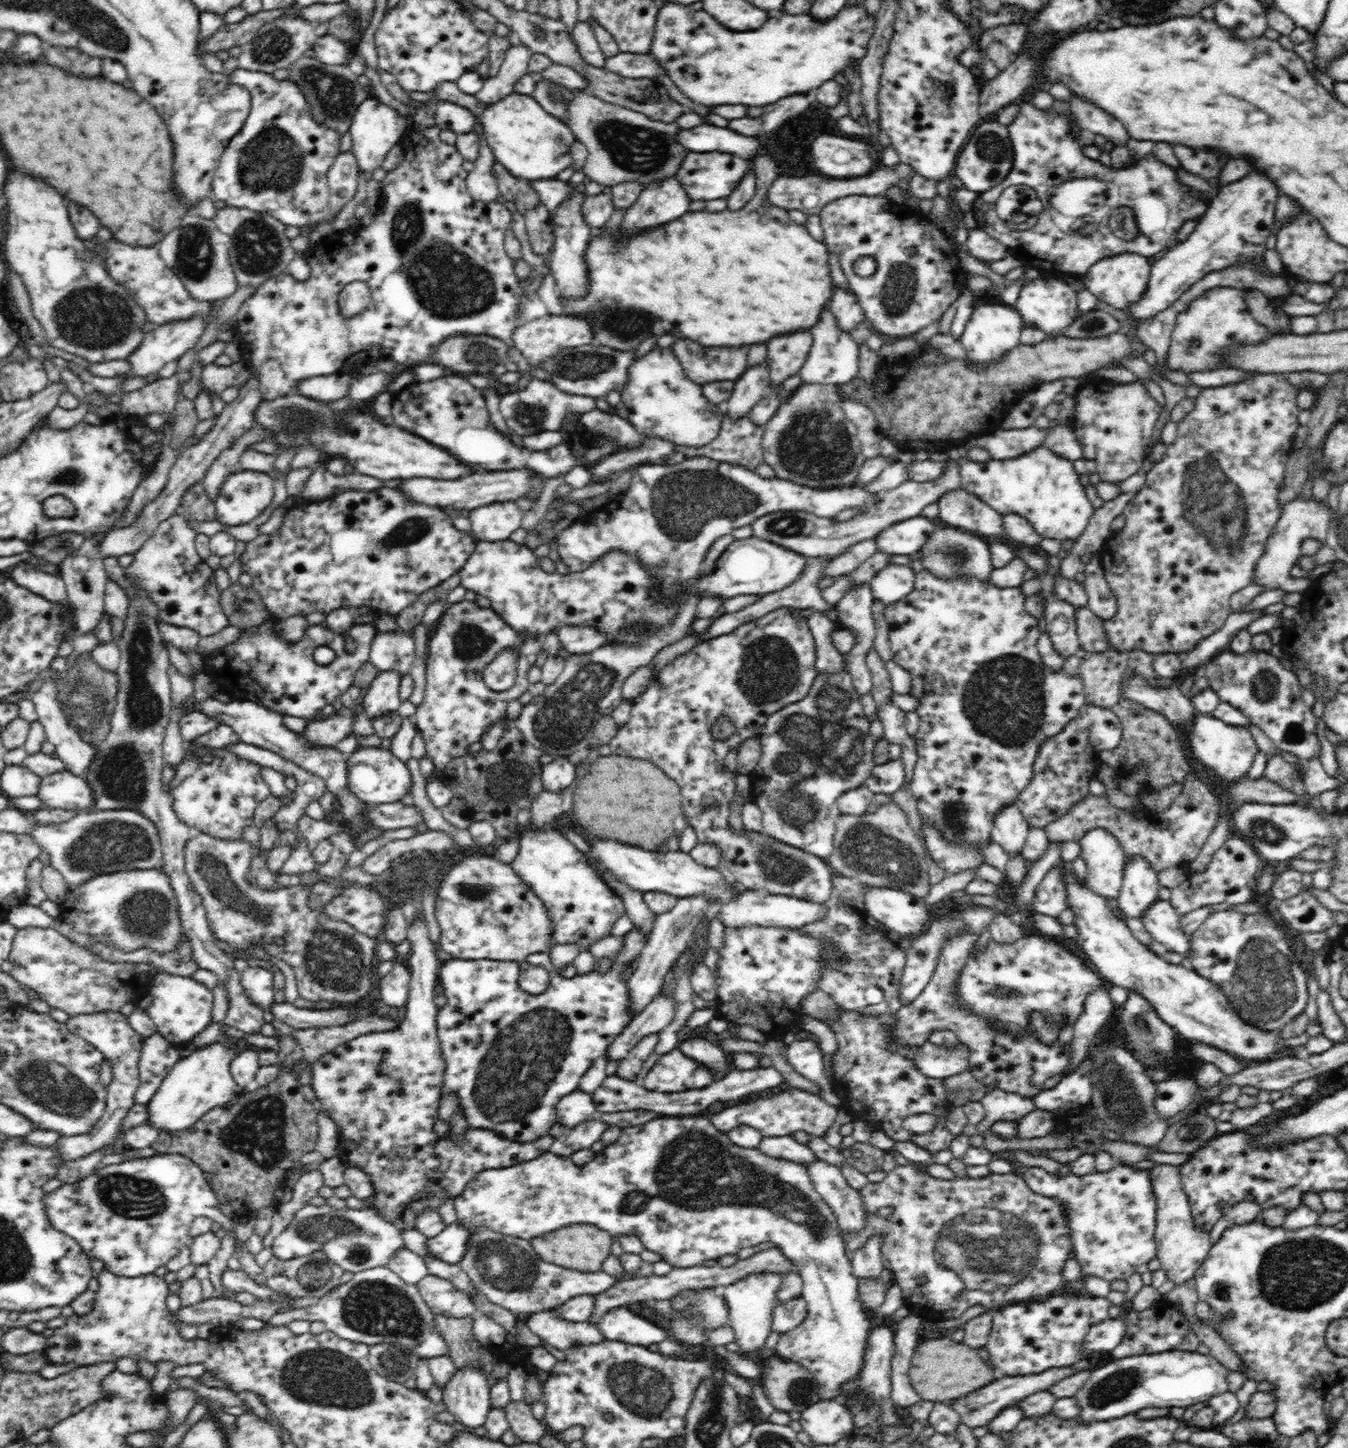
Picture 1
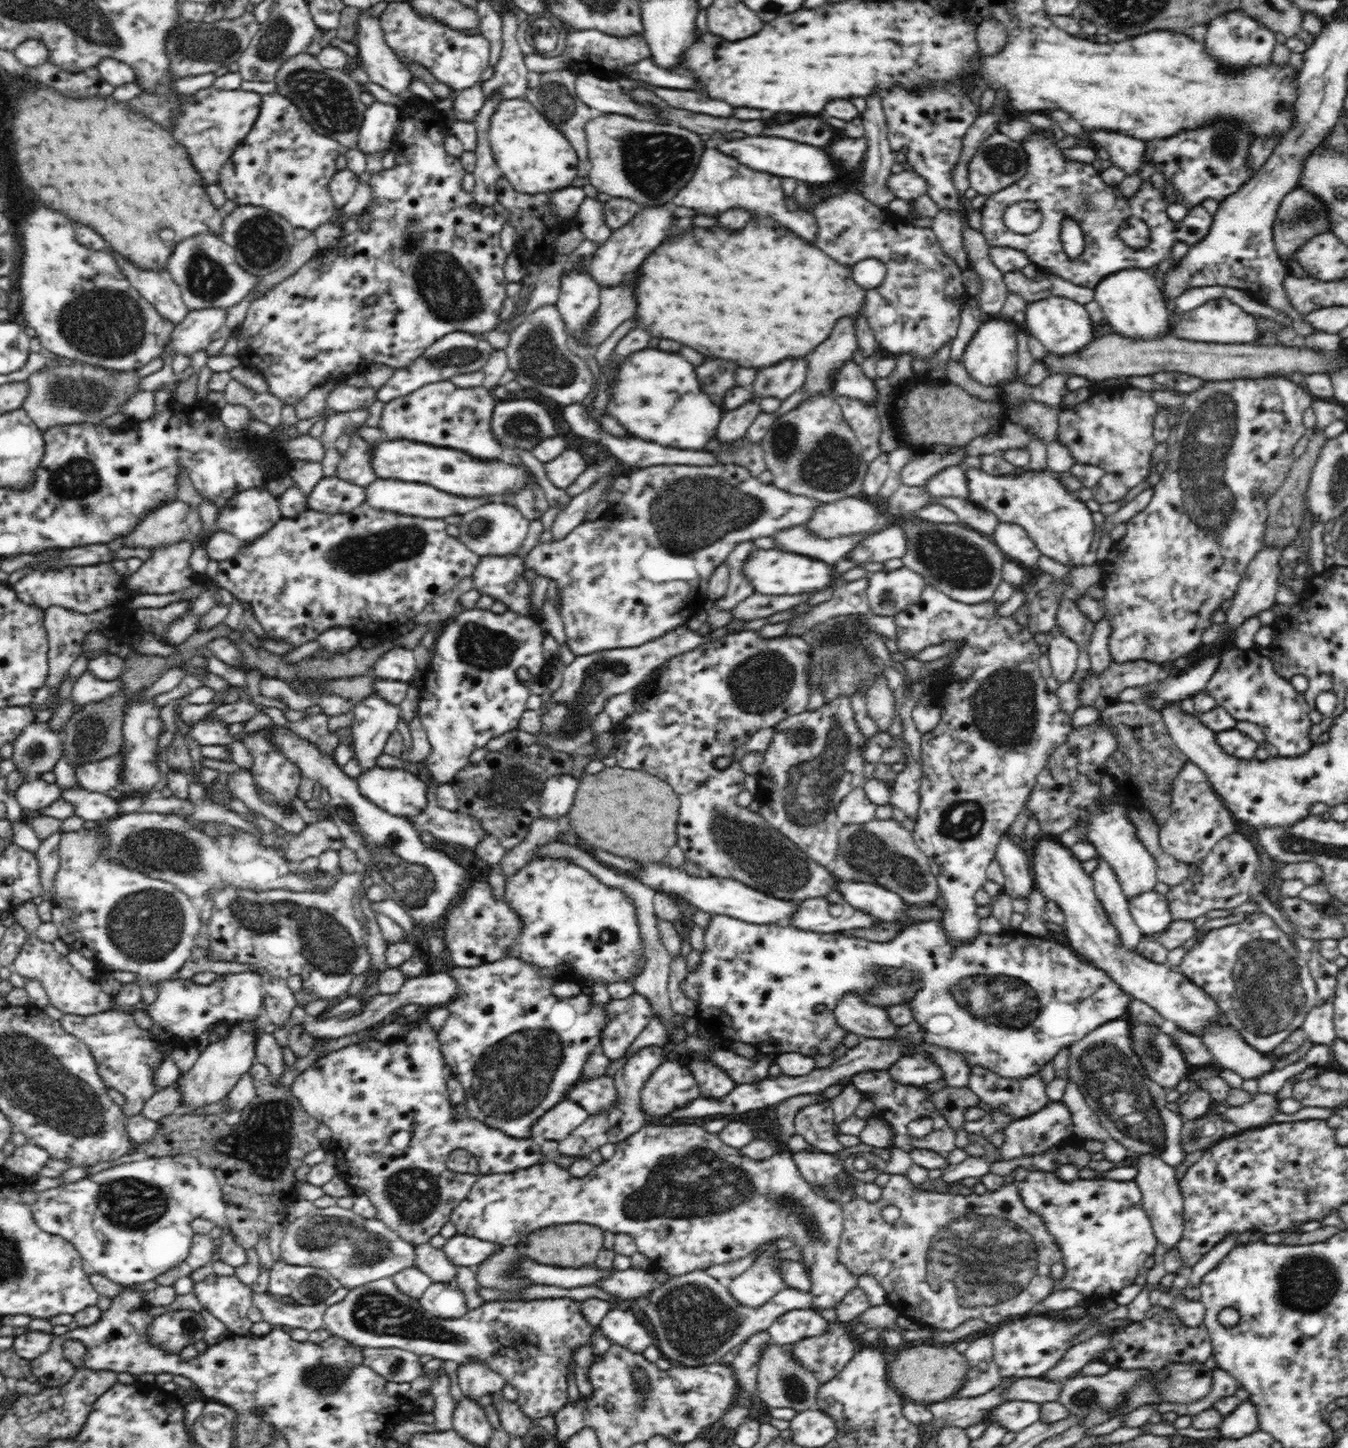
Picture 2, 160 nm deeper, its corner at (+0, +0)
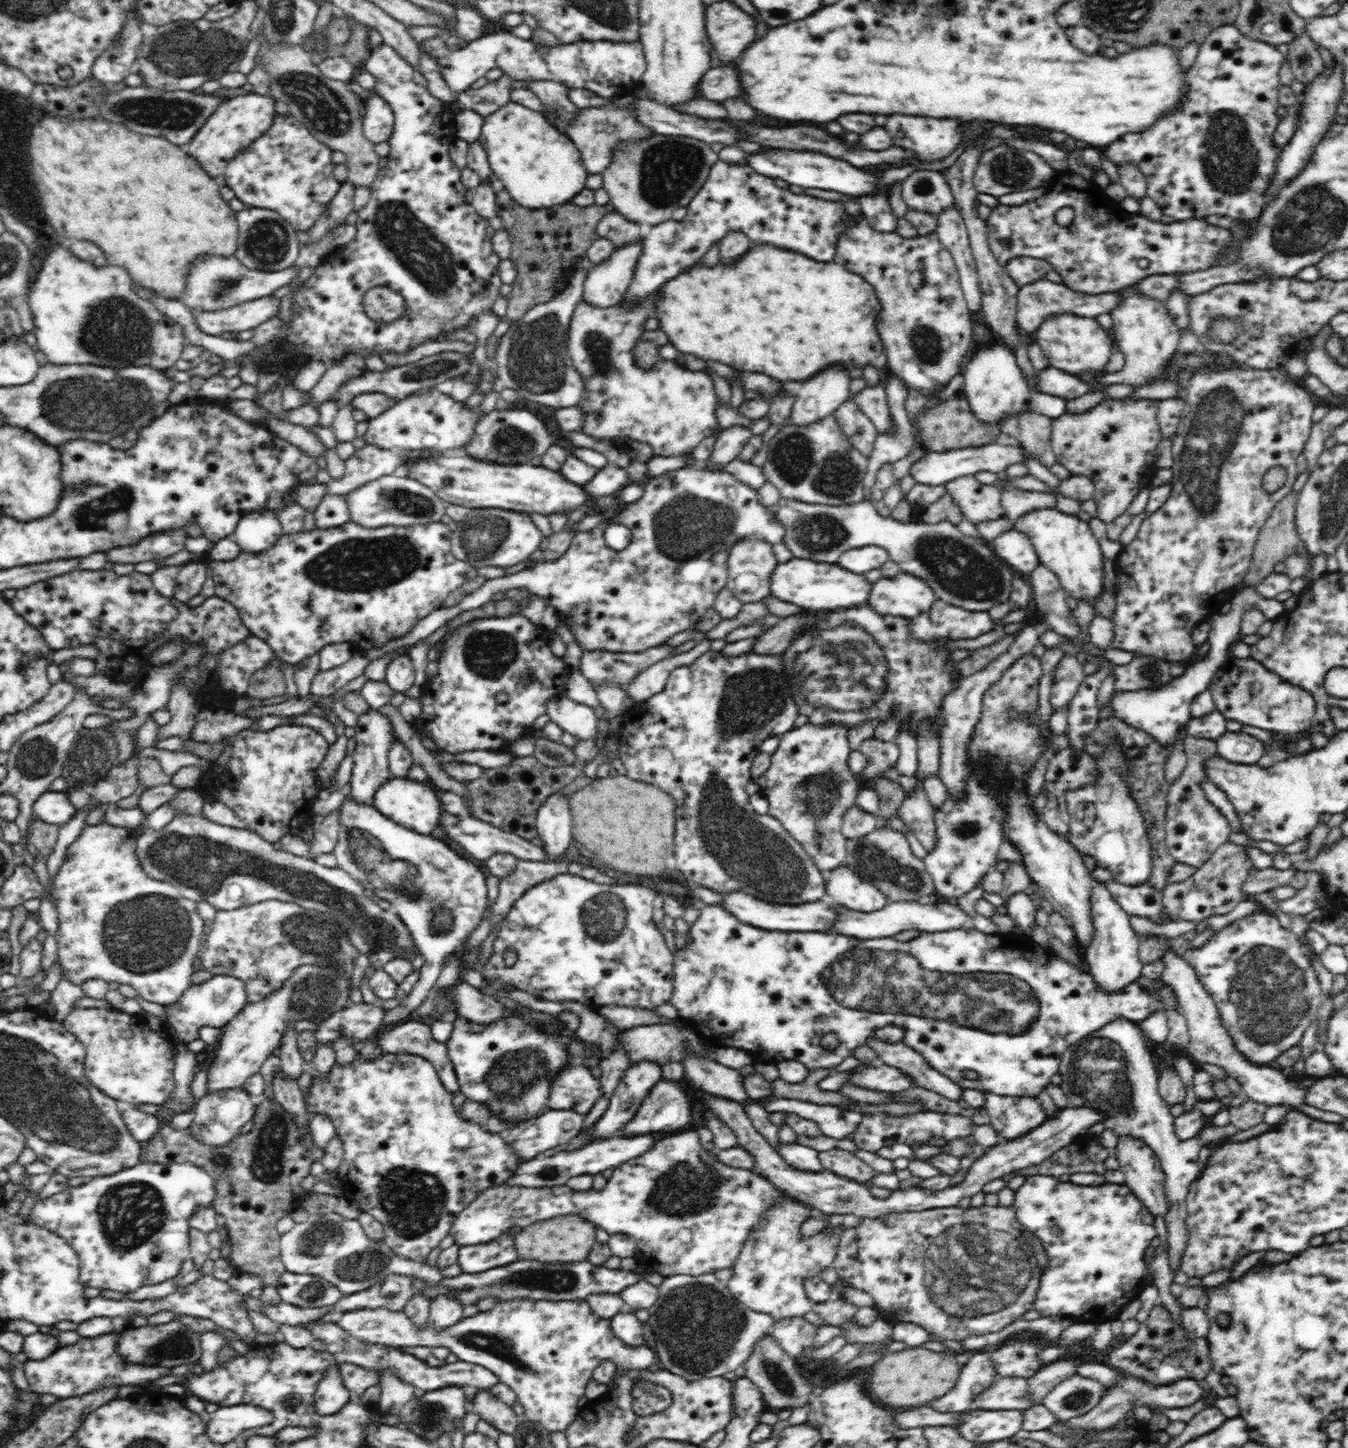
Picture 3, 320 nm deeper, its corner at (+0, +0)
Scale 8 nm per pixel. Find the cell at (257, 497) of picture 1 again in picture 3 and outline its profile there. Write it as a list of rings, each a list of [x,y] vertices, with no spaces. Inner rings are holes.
[[[254,510],[240,516],[232,537],[244,552],[260,552],[272,548],[282,536],[283,529],[273,510]]]

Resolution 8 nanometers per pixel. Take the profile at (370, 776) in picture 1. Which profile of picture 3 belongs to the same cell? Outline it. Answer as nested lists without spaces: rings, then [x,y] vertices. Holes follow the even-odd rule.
[[[393,777],[392,780],[388,780],[386,784],[382,784],[376,790],[372,802],[372,805],[386,818],[425,836],[432,835],[432,832],[439,825],[440,814],[443,811],[434,790],[419,781],[410,780],[409,778]]]

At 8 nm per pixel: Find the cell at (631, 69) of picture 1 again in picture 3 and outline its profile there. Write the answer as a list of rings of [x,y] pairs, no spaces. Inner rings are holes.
[[[728,65],[708,69],[698,84],[698,91],[700,96],[716,102],[722,102],[726,98],[740,98],[744,94],[738,70]]]

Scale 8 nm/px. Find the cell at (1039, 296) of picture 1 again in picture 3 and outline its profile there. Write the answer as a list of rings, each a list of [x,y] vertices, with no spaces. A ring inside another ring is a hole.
[[[1058,314],[1058,316],[1049,317],[1035,333],[1037,338],[1035,343],[1041,346],[1051,366],[1074,377],[1084,372],[1092,373],[1095,378],[1106,374],[1104,368],[1116,350],[1110,334],[1096,319],[1075,314]]]

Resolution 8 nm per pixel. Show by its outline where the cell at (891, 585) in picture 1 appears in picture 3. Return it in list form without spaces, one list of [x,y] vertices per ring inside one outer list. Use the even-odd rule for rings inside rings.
[[[898,573],[872,583],[868,603],[878,614],[906,617],[928,612],[937,596],[925,580],[910,573]]]

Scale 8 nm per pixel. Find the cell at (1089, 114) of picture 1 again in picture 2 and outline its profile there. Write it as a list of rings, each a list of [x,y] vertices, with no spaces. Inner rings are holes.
[[[1094,132],[1090,138],[1109,152],[1113,166],[1121,168],[1125,176],[1142,170],[1146,162],[1144,152],[1147,146],[1144,141],[1116,132]]]

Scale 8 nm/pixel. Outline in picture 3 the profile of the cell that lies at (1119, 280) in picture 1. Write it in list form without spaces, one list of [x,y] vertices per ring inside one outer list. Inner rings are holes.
[[[1135,285],[1126,286],[1124,290],[1118,290],[1118,293],[1120,293],[1122,300],[1120,300],[1120,304],[1110,312],[1110,315],[1112,315],[1115,348],[1124,353],[1126,364],[1124,364],[1124,368],[1122,368],[1120,372],[1106,373],[1102,374],[1100,377],[1094,378],[1091,386],[1126,384],[1132,385],[1132,387],[1144,387],[1145,385],[1156,383],[1157,381],[1170,380],[1165,371],[1169,366],[1169,361],[1177,354],[1180,333],[1165,303],[1143,296],[1143,294],[1135,288]]]

